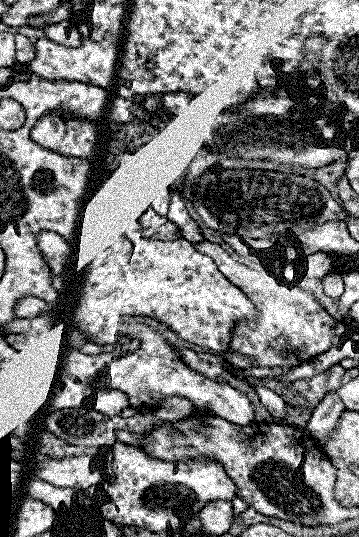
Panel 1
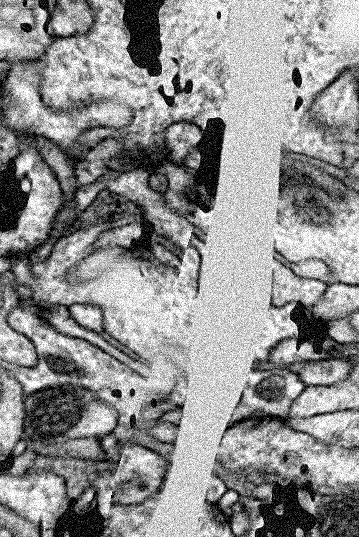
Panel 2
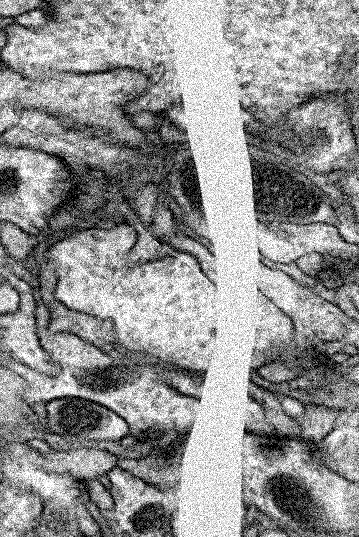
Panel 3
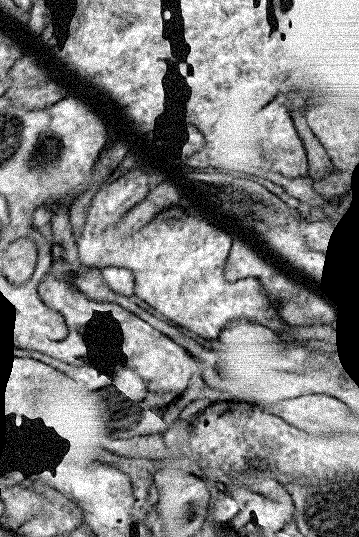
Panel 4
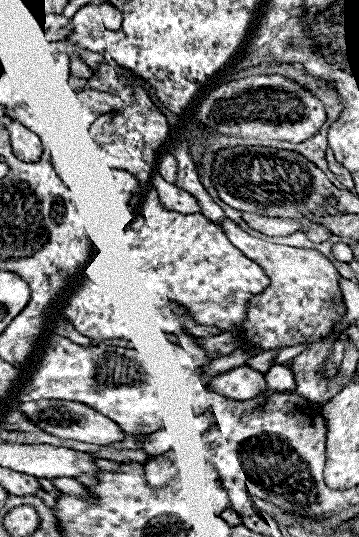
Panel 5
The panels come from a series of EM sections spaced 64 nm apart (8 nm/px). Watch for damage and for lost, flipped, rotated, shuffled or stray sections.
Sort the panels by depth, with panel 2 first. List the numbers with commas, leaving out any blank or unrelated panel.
2, 4, 3, 1, 5

